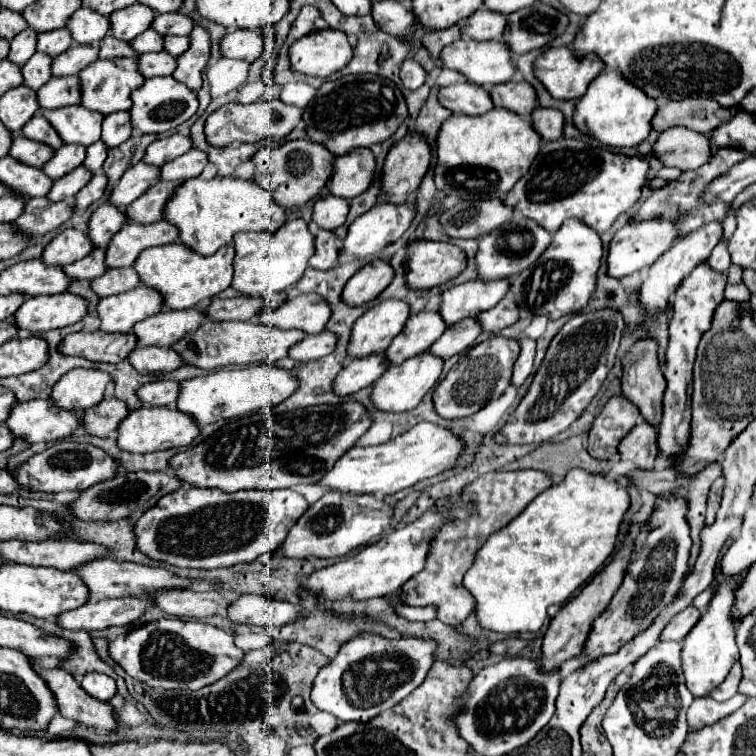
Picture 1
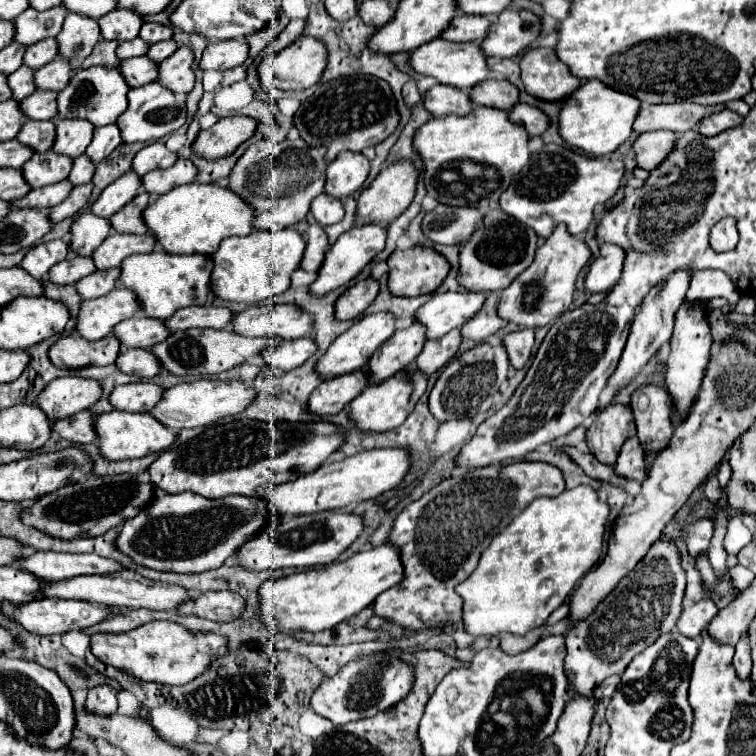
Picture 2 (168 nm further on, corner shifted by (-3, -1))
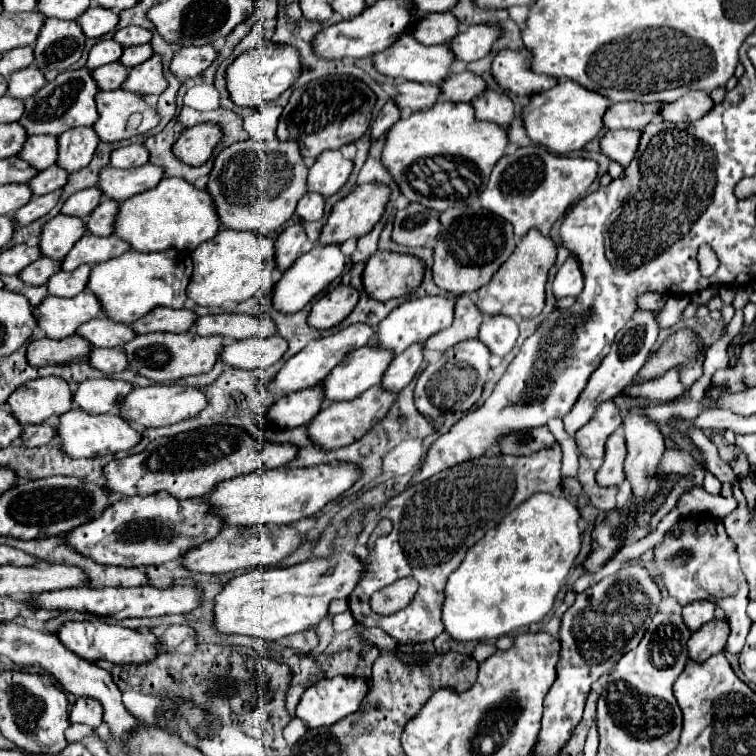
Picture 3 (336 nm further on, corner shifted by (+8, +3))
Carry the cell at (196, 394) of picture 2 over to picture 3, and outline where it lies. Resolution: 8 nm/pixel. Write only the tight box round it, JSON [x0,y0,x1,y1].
[120,384,208,428]

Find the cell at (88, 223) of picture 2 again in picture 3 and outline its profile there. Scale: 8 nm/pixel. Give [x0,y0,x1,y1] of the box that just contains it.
[40,214,86,260]

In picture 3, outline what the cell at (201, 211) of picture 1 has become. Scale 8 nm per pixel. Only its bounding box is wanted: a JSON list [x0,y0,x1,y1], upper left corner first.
[114,178,220,252]

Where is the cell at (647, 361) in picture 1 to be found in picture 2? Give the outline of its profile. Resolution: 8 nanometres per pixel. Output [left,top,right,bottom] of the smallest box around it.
[631,384,671,454]

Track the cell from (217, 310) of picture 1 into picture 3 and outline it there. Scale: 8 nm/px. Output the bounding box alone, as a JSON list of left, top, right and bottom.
[130,308,196,334]

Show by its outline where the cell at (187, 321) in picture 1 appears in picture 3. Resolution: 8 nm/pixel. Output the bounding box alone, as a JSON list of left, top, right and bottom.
[76,316,136,348]

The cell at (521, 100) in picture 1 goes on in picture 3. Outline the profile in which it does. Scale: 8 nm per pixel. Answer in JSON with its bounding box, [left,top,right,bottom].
[440,72,486,102]

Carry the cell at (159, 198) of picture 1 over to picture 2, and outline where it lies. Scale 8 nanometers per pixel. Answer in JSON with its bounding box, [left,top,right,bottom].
[111,190,151,234]

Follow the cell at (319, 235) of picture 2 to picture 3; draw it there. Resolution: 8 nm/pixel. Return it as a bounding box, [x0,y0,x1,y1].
[274,224,306,272]

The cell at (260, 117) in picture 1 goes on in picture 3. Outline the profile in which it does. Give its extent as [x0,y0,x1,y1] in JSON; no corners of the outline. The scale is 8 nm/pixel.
[172,124,220,166]

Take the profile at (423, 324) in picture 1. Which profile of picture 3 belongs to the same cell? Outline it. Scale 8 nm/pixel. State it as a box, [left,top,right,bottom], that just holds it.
[324,346,394,402]

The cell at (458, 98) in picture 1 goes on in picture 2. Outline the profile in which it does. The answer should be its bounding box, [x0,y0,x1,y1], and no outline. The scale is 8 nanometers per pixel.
[425,84,473,116]

